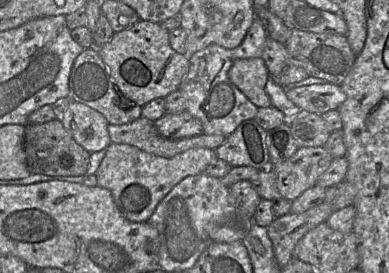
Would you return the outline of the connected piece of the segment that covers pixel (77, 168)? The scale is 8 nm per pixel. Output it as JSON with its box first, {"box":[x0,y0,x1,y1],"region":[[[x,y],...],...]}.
{"box":[23,118,90,176],"region":[[[58,118],[43,123],[24,125],[23,149],[31,174],[79,176],[87,171],[90,152],[79,145]]]}

